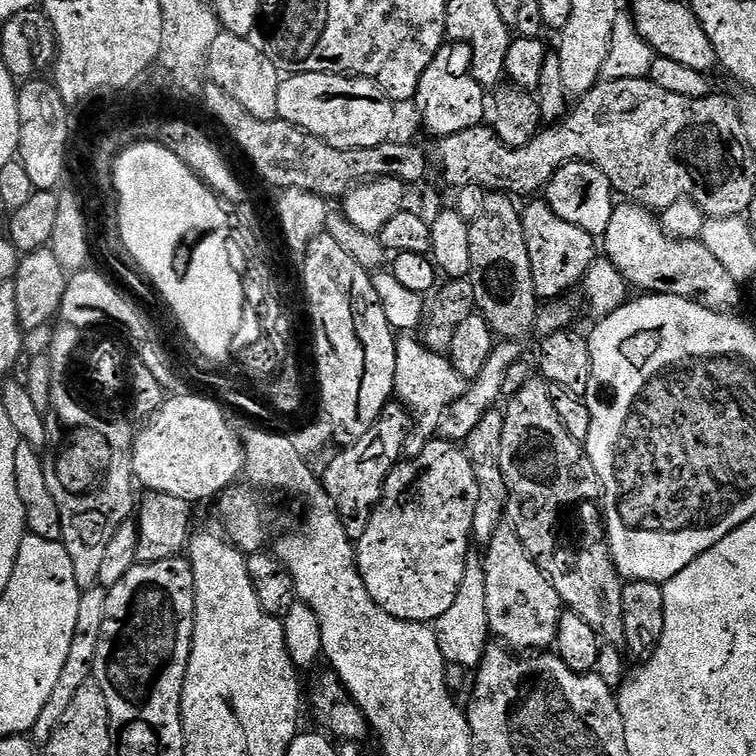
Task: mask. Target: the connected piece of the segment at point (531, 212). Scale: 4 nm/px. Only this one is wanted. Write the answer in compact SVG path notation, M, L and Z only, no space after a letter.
M536 199L528 202L533 204L523 205L522 226L526 234L526 250L530 250L530 270L534 274L536 295L541 301L551 302L568 294L575 284L577 287L583 281L590 266L598 259L598 240L586 230L566 222L566 218L558 218L547 199Z

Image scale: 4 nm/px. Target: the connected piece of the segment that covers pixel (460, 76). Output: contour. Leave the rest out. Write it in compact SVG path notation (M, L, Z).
M445 42L438 50L434 62L426 66L422 82L414 97L414 105L420 111L420 120L436 135L436 138L453 136L462 130L479 128L484 120L484 96L486 90L472 76L472 51L468 44Z

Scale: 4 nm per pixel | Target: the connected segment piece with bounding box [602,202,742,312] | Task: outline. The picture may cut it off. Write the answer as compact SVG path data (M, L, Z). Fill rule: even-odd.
M620 202L612 209L610 226L602 237L607 259L631 285L647 293L698 299L716 311L735 311L742 300L741 285L699 239L673 239L653 209L635 202Z

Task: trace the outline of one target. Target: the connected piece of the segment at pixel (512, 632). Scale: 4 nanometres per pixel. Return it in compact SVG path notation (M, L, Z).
M501 526L495 535L495 539L492 540L488 552L488 557L483 557L482 563L484 566L484 573L486 574L486 614L488 615L488 626L491 635L495 637L497 641L503 642L509 649L512 650L548 650L556 643L556 635L560 633L560 619L564 617L566 611L566 605L563 600L560 599L556 585L552 583L552 579L548 577L547 572L544 572L536 564L536 559L526 550L526 546L520 540L520 535L516 533L511 527Z

